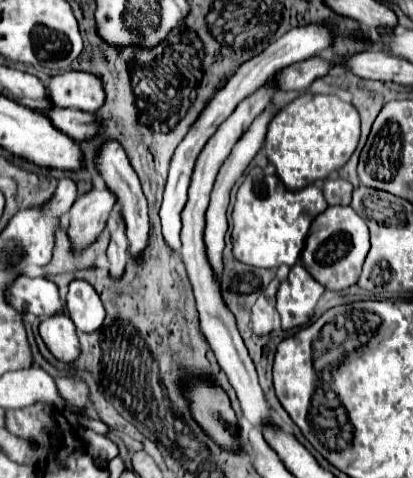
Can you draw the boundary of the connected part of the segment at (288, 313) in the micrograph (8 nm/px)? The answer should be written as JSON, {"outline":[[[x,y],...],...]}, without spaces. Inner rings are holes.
{"outline":[[[299,263],[293,265],[289,277],[279,285],[277,291],[277,311],[281,315],[281,327],[287,331],[307,325],[313,317],[313,309],[321,293],[323,287]]]}

